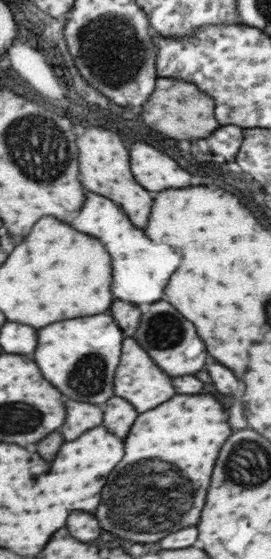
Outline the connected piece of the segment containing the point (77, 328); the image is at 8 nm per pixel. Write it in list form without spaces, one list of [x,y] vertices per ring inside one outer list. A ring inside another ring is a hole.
[[[108,314],[74,318],[38,330],[38,350],[34,350],[34,358],[38,358],[42,374],[46,374],[64,396],[74,402],[102,404],[112,396],[114,368],[120,362],[120,342],[122,332]]]

